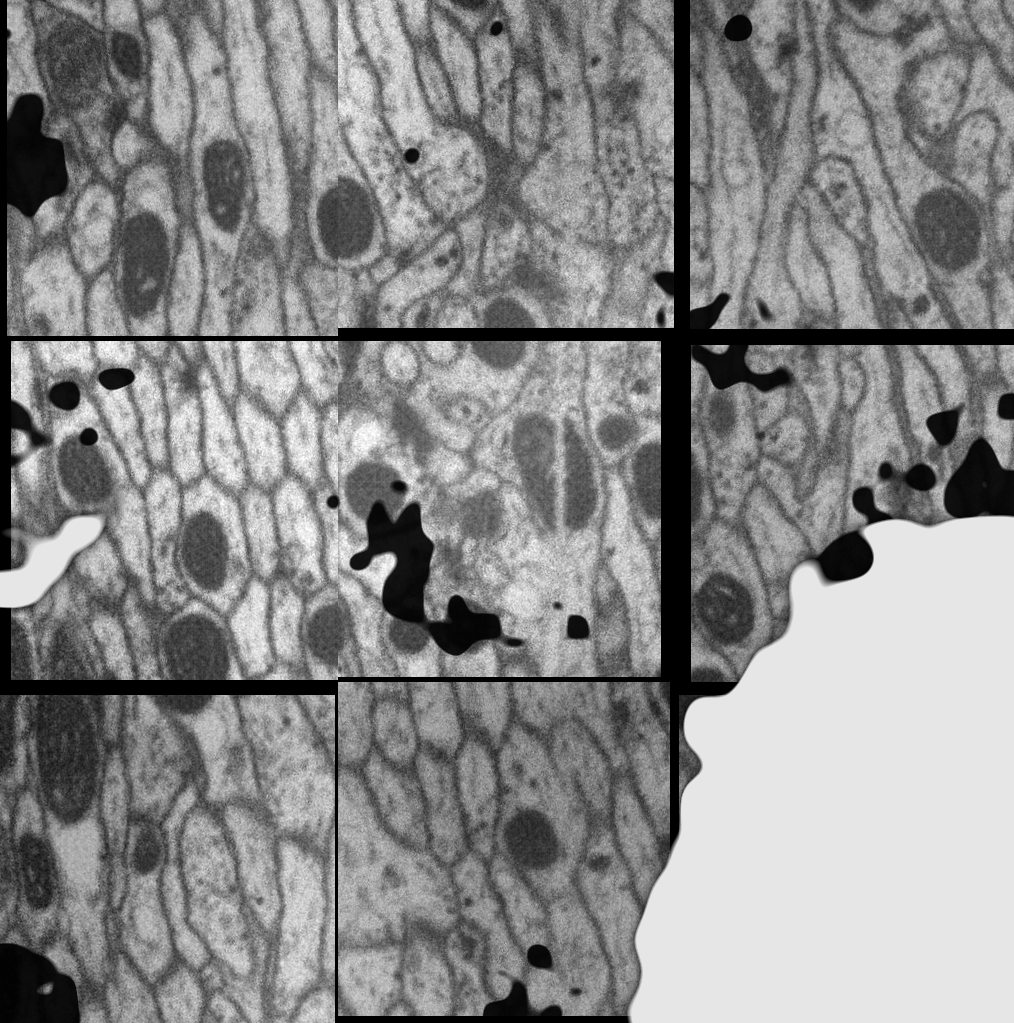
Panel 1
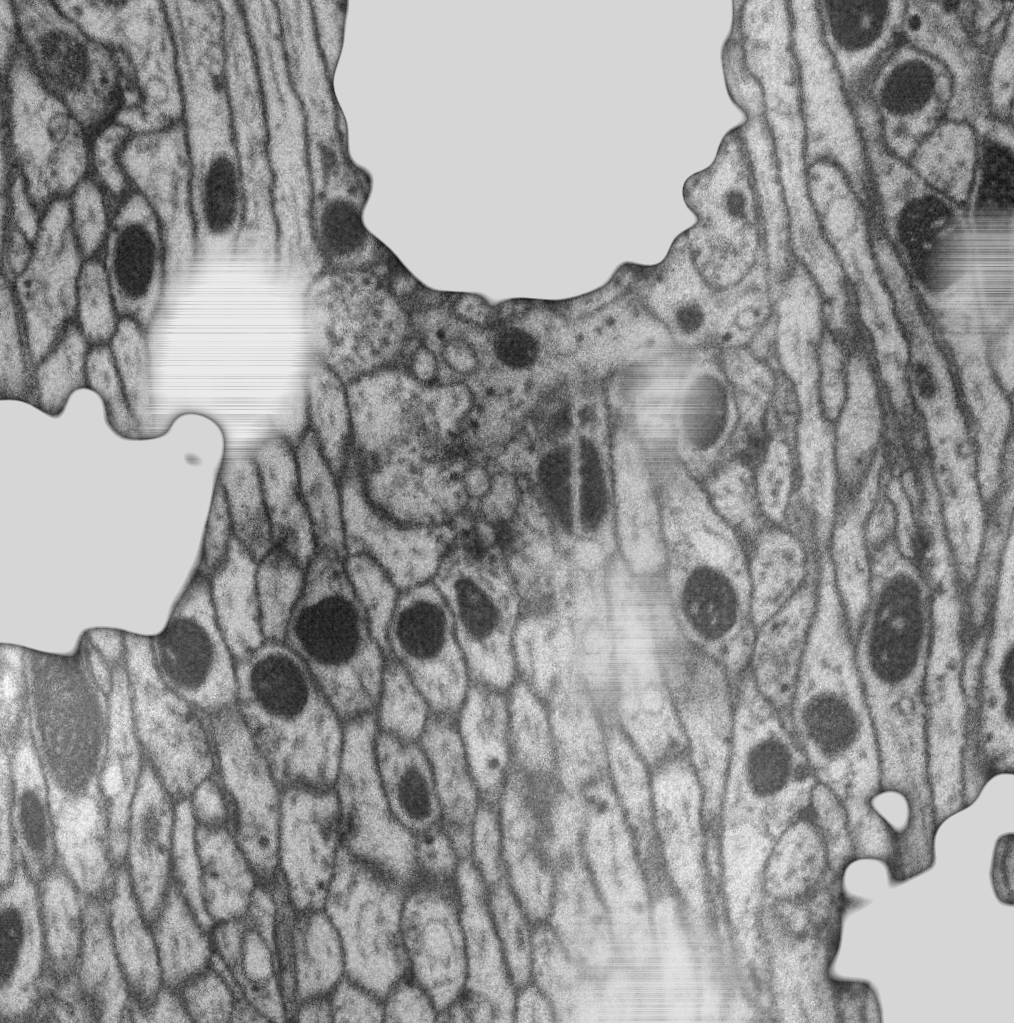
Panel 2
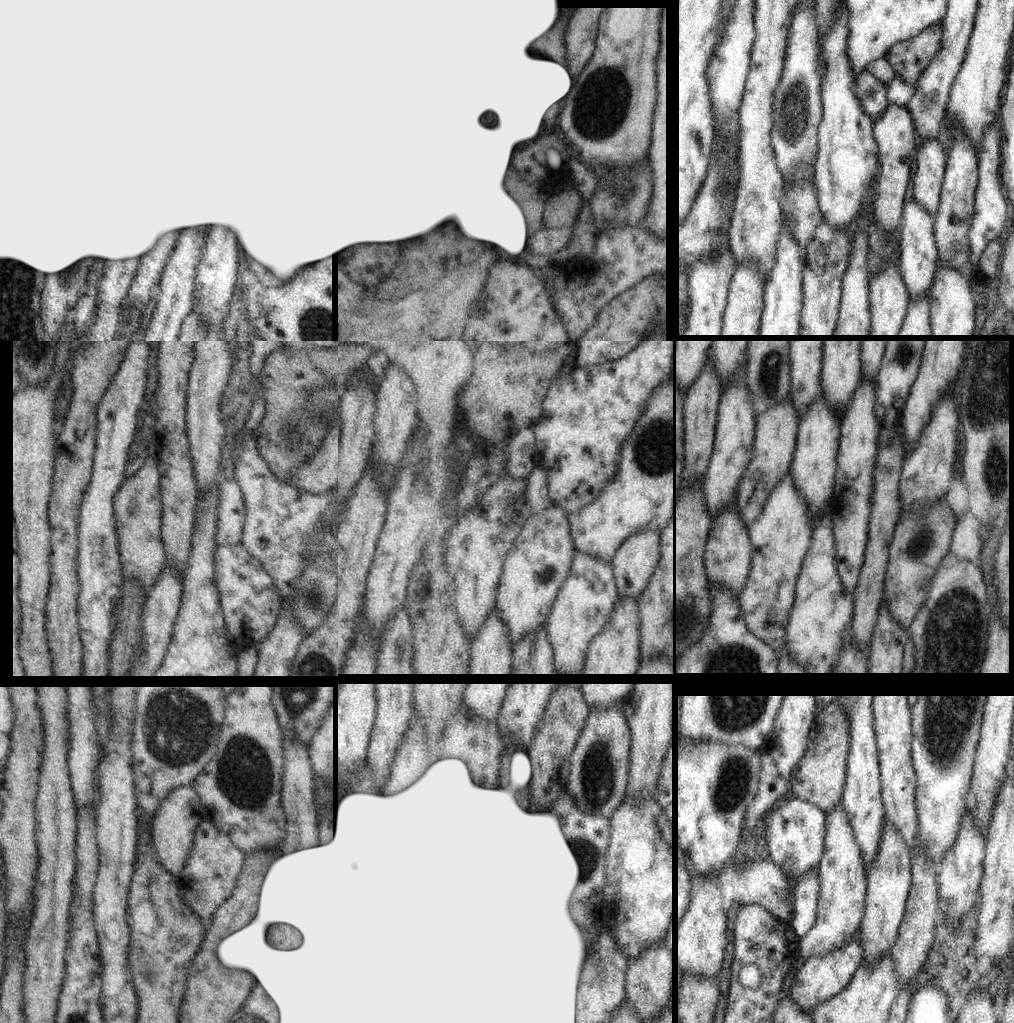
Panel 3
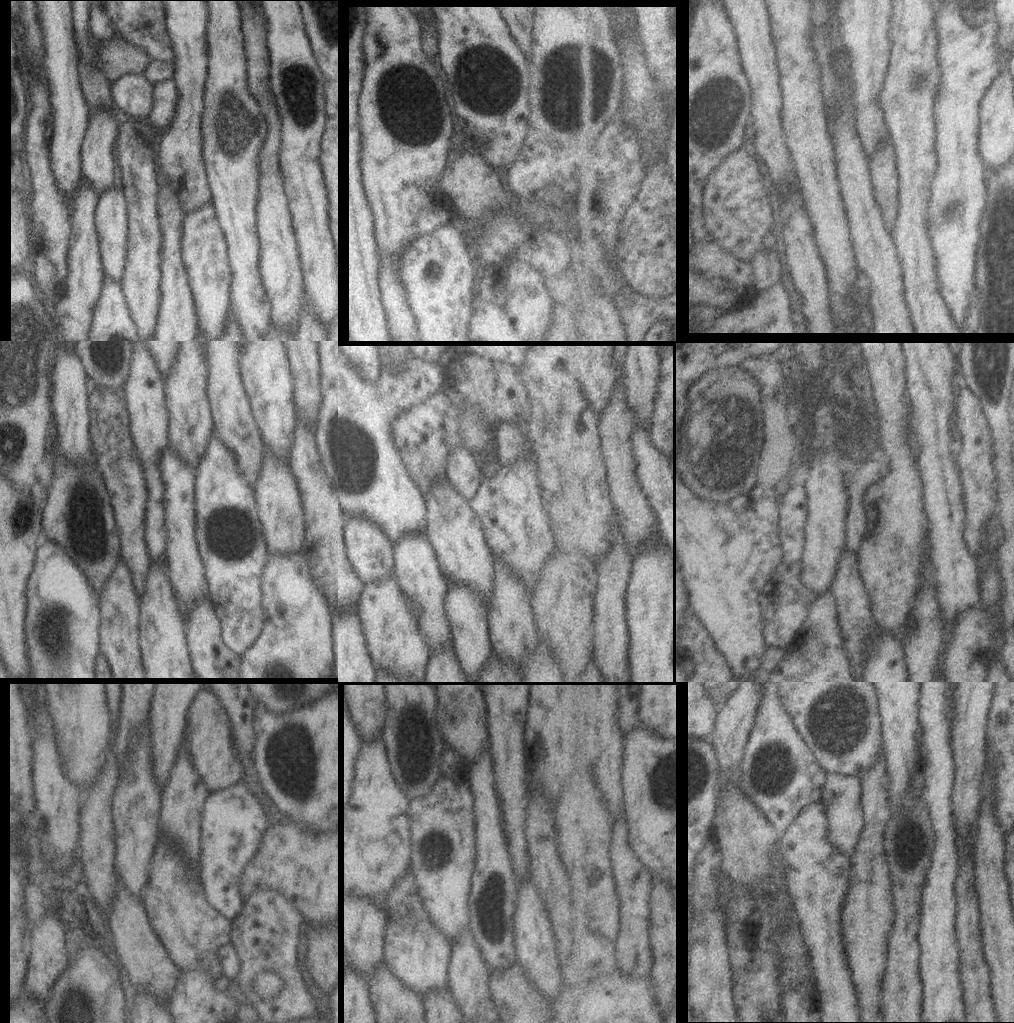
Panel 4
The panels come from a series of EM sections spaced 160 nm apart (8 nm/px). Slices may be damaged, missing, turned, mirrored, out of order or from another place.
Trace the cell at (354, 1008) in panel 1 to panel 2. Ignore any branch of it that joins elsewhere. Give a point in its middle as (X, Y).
(365, 910)

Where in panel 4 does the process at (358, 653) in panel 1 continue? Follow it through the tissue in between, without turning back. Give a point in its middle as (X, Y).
(370, 553)

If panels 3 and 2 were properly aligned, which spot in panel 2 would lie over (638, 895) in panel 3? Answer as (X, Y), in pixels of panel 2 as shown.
(370, 893)

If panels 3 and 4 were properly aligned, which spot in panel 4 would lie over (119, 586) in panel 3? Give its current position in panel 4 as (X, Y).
(905, 594)

